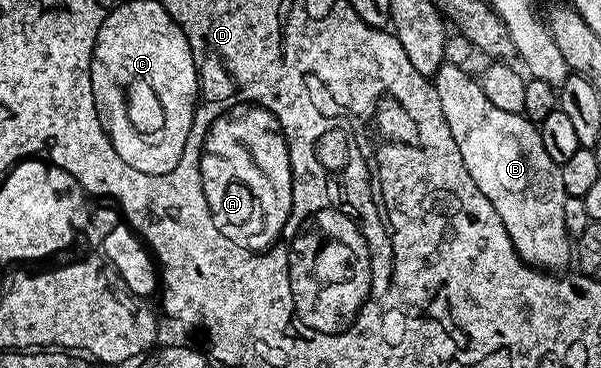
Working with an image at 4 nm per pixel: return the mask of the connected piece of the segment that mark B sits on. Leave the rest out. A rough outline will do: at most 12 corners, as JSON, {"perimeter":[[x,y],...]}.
{"perimeter":[[443,63],[440,118],[534,268],[567,269],[560,165],[539,127]]}

